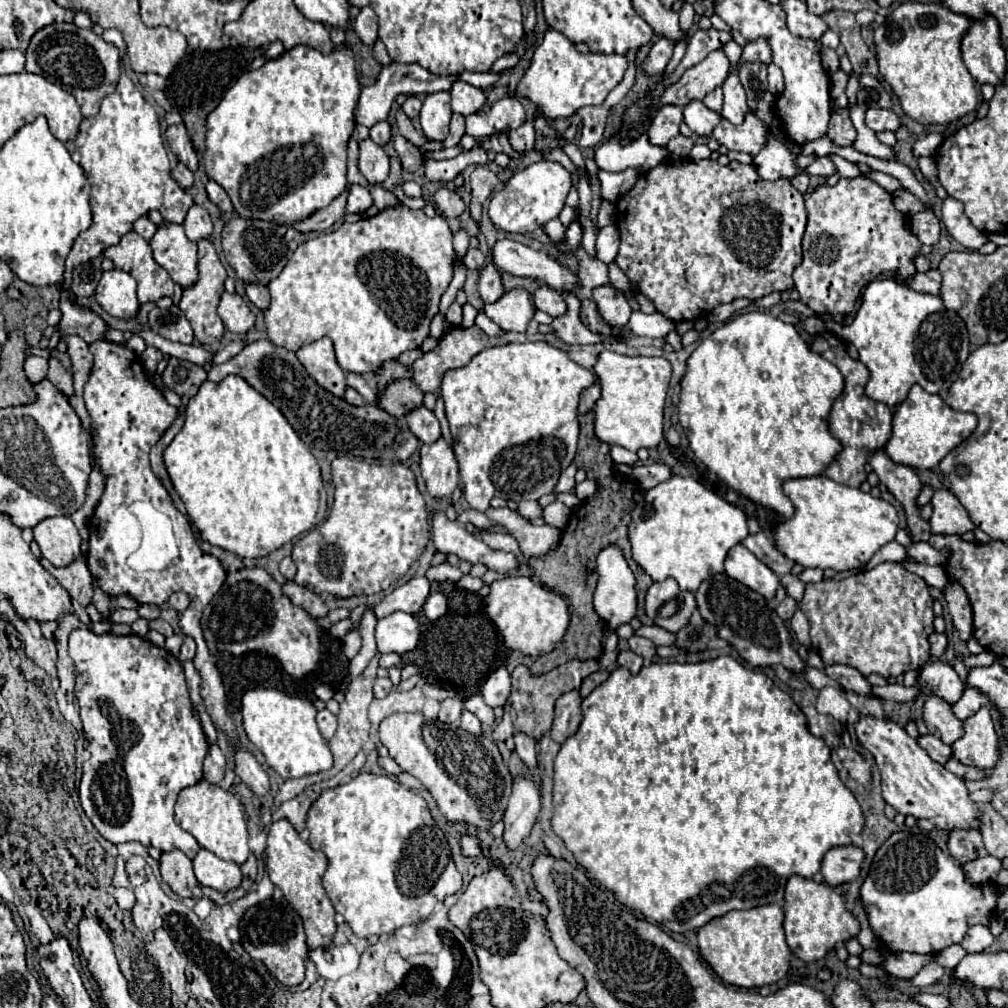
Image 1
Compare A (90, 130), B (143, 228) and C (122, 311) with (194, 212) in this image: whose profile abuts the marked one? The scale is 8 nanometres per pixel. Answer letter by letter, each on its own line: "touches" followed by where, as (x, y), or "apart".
A: touches (186, 213)
B: apart
C: apart

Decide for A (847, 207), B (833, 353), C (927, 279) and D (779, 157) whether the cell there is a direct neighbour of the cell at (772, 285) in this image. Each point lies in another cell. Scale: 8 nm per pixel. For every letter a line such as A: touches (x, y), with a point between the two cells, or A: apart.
A: touches (801, 242)
B: apart
C: apart
D: touches (766, 179)

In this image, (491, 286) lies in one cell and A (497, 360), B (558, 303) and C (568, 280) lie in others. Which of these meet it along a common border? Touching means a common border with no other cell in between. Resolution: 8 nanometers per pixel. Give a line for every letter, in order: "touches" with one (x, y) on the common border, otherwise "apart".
A: apart
B: apart
C: touches (496, 267)

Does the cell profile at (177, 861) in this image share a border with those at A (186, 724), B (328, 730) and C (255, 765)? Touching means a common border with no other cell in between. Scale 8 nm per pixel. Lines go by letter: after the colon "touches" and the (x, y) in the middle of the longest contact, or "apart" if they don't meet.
A: touches (180, 851)
B: apart
C: apart

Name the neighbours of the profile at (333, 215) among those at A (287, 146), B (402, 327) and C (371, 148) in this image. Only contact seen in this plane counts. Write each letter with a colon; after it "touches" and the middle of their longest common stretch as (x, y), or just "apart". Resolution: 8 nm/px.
A: touches (320, 209)
B: touches (331, 229)
C: apart

